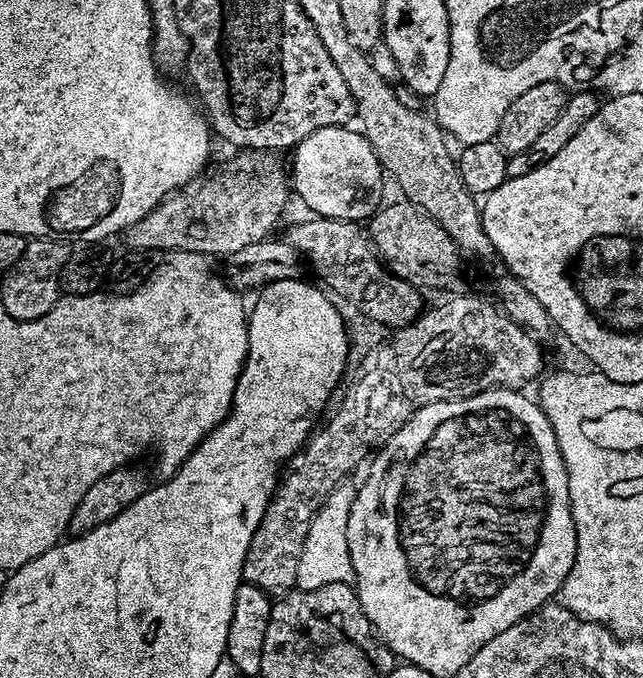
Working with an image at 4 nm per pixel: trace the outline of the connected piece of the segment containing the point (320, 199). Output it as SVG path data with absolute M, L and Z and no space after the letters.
M351 127L323 128L306 137L302 143L296 145L291 153L290 184L300 195L300 200L309 208L309 213L316 216L325 216L335 220L355 220L364 222L371 217L377 208L381 207L384 196L384 180L386 173L380 167L380 159L374 154L370 142L364 137L363 132L353 130Z

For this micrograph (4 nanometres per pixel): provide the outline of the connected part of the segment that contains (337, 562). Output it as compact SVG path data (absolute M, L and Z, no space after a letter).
M345 482L328 495L328 503L320 507L312 520L312 529L306 534L300 559L299 587L303 590L314 590L327 584L355 585L354 562L350 562L350 546L344 544L344 522L350 514L350 506L356 497L356 488Z

